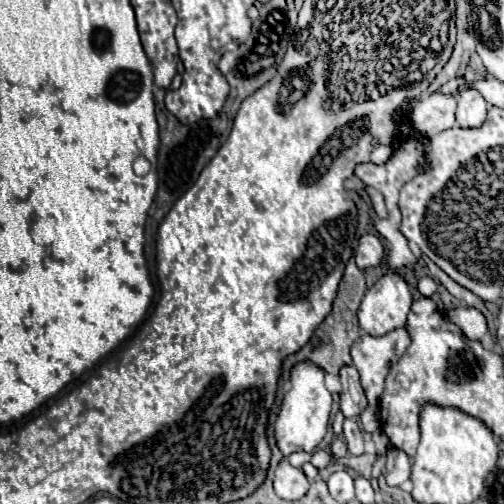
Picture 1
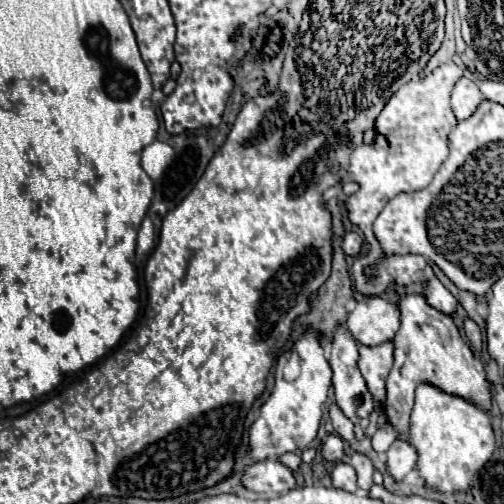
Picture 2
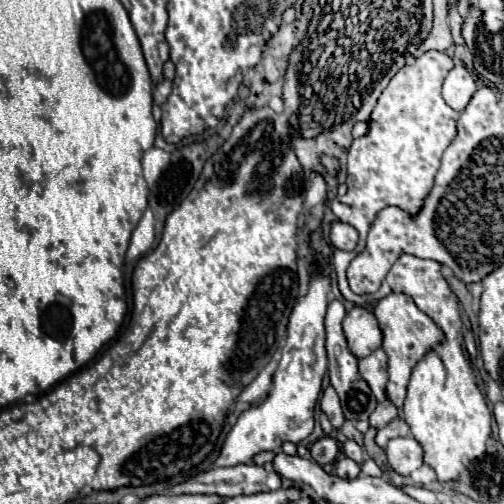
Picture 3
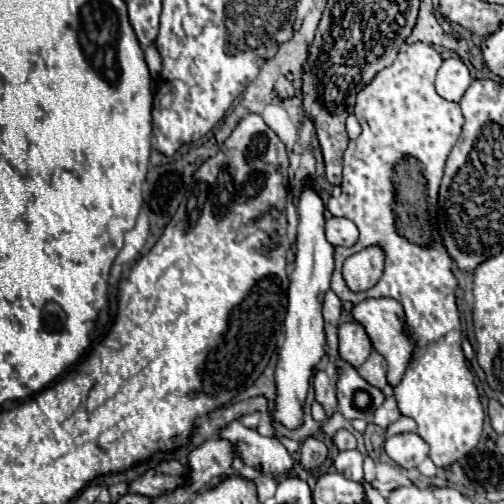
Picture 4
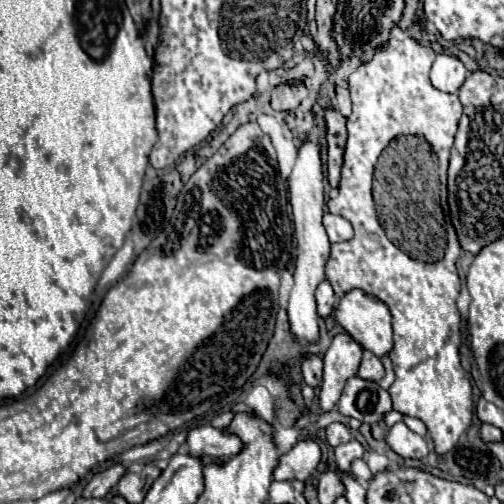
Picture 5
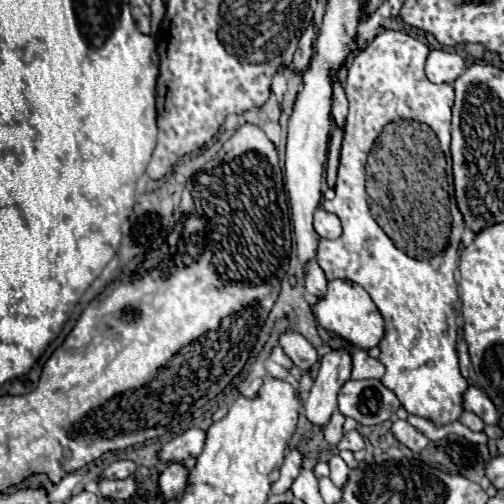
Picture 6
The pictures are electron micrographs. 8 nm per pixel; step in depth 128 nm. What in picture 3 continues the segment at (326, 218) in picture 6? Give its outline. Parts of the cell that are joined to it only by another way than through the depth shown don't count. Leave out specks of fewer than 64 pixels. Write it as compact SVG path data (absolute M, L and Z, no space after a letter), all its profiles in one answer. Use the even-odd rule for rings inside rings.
M334 222L332 230L330 230L330 242L338 248L338 250L354 250L358 244L358 232L344 222Z

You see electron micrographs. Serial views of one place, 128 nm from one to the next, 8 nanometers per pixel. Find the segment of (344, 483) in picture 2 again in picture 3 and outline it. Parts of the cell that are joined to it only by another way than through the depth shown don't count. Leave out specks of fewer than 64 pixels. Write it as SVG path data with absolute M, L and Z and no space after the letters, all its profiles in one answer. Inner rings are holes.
M342 456L342 458L338 458L336 464L334 464L334 474L354 480L354 478L360 474L360 466L358 466L354 460L348 460L346 456Z

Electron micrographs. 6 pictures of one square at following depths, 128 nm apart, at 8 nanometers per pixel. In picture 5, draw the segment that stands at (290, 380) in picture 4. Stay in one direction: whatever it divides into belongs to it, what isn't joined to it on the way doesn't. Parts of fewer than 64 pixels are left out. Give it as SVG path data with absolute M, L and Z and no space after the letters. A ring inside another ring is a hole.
M304 142L298 150L296 166L292 170L288 190L290 190L290 204L294 210L294 232L298 242L298 256L296 256L296 272L294 272L294 286L290 290L288 298L288 320L290 320L290 332L296 342L318 342L320 330L318 330L318 312L316 312L316 298L314 292L320 284L320 280L326 280L324 268L328 262L330 252L330 240L322 226L322 214L324 214L324 184L322 184L322 162L320 162L320 148L314 142Z

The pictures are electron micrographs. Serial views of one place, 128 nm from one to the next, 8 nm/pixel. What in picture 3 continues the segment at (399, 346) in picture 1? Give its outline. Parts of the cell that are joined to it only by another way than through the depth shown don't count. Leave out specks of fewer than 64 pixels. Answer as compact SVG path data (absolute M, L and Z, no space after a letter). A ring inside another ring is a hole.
M380 348L366 358L360 358L358 368L360 368L362 378L368 382L370 390L374 392L376 400L384 402L386 400L386 382L388 382L388 356L386 356L386 352Z

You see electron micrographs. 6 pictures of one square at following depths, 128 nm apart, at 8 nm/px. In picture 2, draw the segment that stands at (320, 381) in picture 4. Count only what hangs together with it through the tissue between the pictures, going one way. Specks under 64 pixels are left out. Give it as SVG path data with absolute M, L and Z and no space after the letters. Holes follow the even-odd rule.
M332 404L330 408L330 418L332 418L332 424L334 424L334 430L346 440L346 442L356 442L356 436L354 436L354 424L340 412L340 408L336 404Z

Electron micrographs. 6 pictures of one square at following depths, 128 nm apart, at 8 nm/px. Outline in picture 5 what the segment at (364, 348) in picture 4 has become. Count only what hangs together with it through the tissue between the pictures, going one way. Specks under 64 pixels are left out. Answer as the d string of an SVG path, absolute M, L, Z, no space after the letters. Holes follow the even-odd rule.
M340 332L334 336L332 346L324 356L324 380L320 386L318 402L324 412L328 412L340 398L342 388L348 378L358 372L362 360L362 348L348 336L348 332Z

